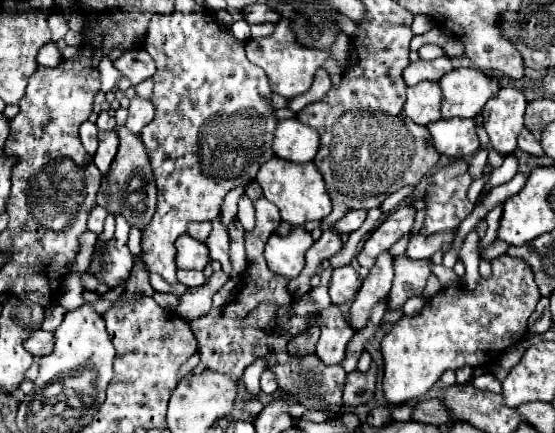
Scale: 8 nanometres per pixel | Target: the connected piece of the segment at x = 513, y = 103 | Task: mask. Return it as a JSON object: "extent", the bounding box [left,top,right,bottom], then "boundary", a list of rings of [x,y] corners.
{"extent":[482,88,526,156],"boundary":[[[502,88],[494,98],[490,98],[482,110],[484,130],[490,136],[492,148],[502,156],[508,156],[516,150],[516,140],[524,128],[524,110],[526,96],[516,88]]]}

